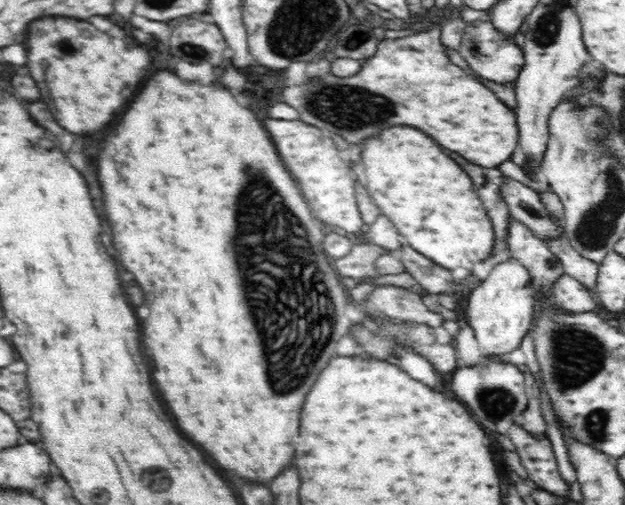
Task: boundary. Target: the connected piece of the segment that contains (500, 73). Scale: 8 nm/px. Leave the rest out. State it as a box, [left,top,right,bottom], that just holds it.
[459,21,525,83]

